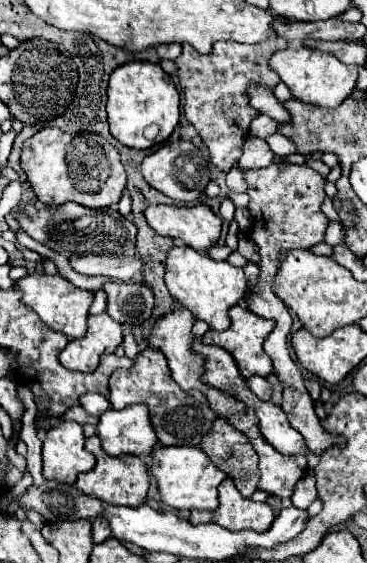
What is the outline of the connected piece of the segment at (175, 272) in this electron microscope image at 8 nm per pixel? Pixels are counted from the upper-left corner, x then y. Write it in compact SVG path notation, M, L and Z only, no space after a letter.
M174 246L168 252L164 280L172 298L188 308L198 320L204 320L212 330L226 330L230 326L228 310L244 300L246 290L246 276L242 268L212 260L208 254L200 254L190 246Z

